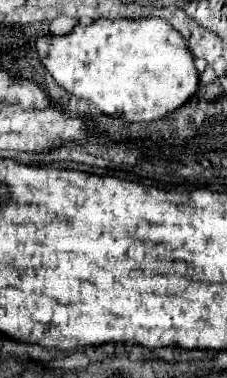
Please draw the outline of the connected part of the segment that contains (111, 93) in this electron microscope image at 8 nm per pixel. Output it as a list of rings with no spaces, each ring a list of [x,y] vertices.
[[[93,20],[91,24],[75,24],[69,34],[41,36],[37,38],[37,54],[47,72],[67,92],[91,100],[101,112],[109,116],[121,116],[127,122],[153,122],[195,96],[199,86],[199,74],[193,64],[193,56],[177,30],[165,20]]]

